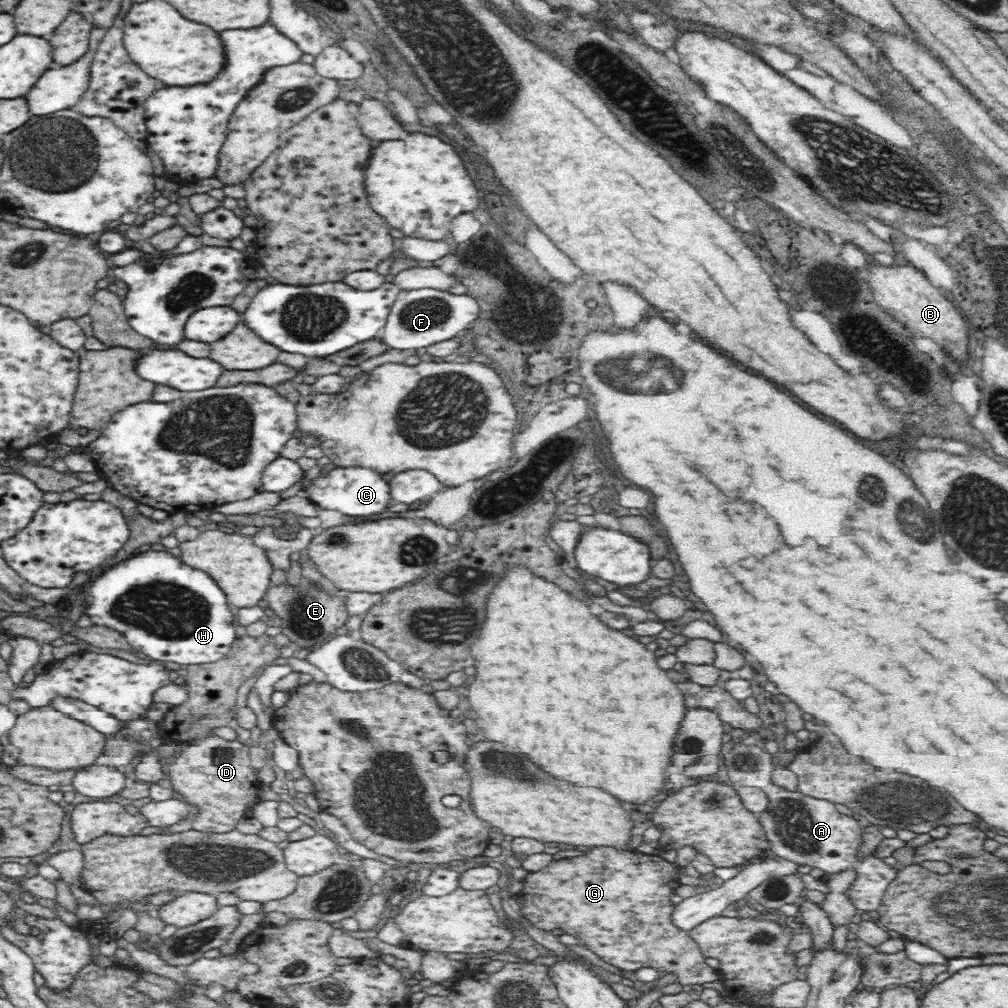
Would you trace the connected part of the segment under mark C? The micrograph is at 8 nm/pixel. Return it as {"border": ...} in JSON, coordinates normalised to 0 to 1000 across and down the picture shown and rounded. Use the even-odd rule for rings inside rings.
{"border":[[[333,462],[323,470],[316,470],[304,482],[301,491],[316,505],[335,506],[343,512],[353,512],[353,514],[381,510],[391,500],[381,470],[377,470],[371,464],[359,464],[359,462],[343,462],[343,464]]]}

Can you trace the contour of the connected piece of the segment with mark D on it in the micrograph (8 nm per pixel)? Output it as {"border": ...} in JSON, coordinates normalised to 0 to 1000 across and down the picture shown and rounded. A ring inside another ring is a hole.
{"border":[[[216,729],[202,730],[191,738],[183,737],[168,759],[168,773],[175,790],[183,791],[195,807],[190,822],[204,827],[225,826],[234,821],[239,811],[259,796],[256,784],[260,777],[248,760],[247,737],[224,734]]]}

